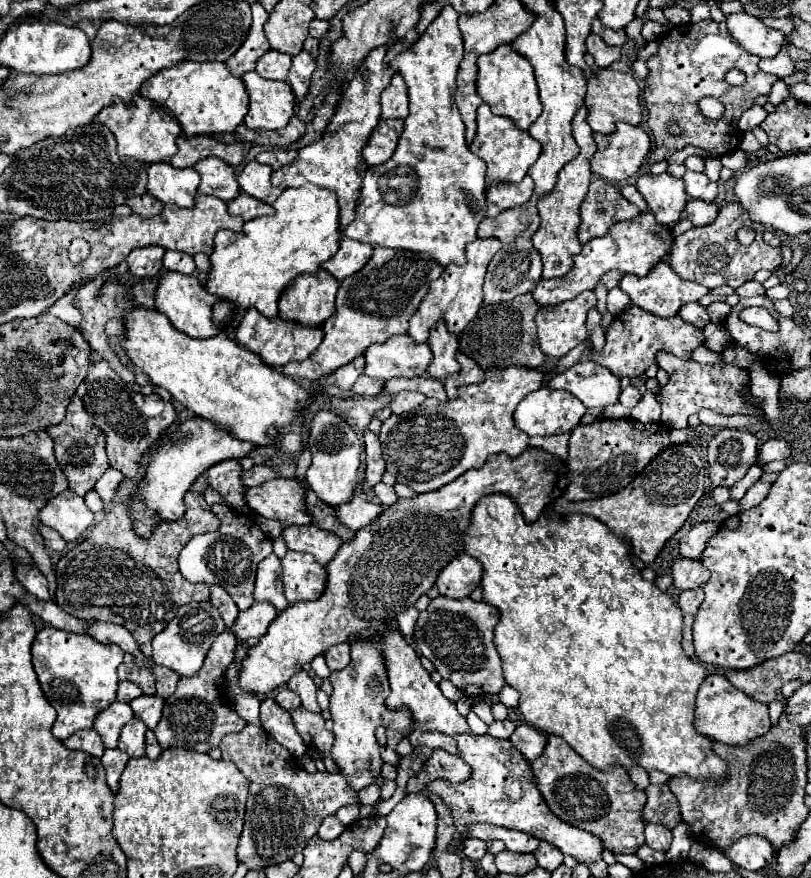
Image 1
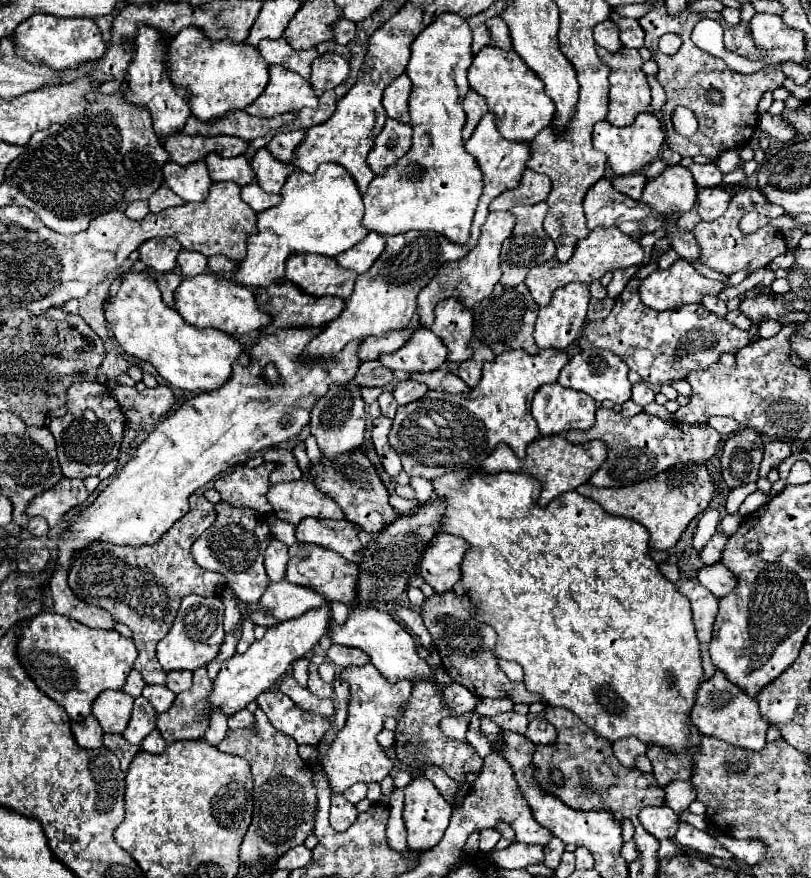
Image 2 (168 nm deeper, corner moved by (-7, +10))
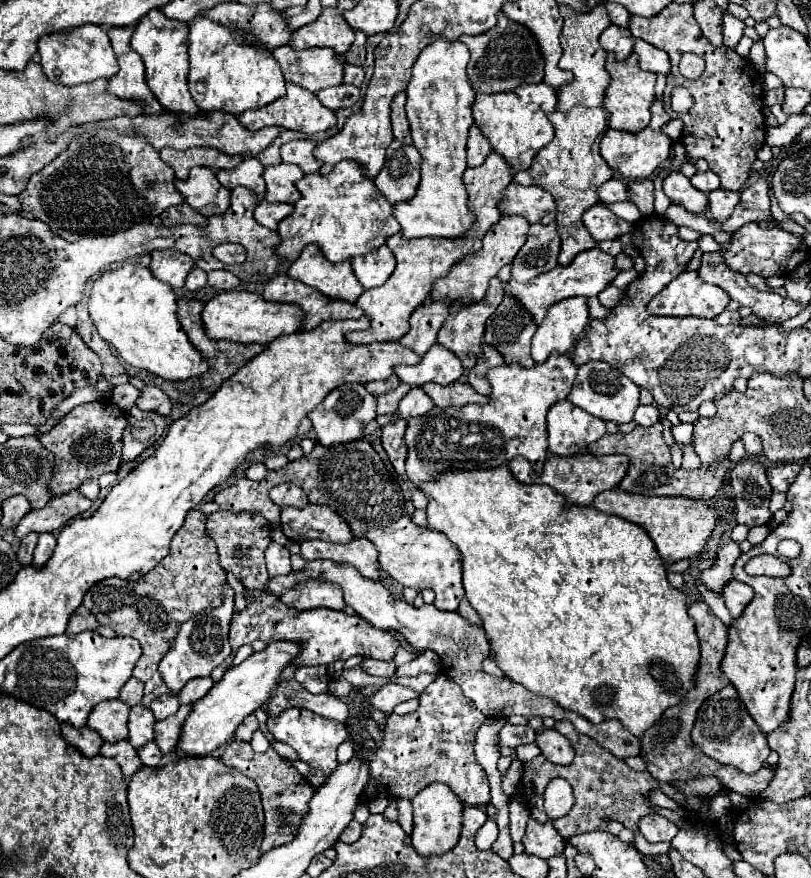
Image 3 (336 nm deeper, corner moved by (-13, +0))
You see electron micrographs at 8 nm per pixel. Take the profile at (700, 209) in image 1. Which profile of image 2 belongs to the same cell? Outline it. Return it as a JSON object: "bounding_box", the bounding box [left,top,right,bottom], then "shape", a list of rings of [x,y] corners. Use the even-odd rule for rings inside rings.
{"bounding_box":[697,185,729,221],"shape":[[[723,185],[697,191],[697,213],[703,221],[715,221],[727,211],[725,195],[729,195],[729,191]]]}

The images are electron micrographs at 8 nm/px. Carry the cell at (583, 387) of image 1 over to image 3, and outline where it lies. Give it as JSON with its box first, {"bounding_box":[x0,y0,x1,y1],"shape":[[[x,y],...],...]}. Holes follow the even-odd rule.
{"bounding_box":[567,361,639,423],"shape":[[[591,361],[591,363],[585,363],[579,367],[575,385],[573,385],[571,393],[567,395],[567,399],[573,405],[589,411],[591,415],[595,415],[603,421],[611,419],[615,423],[627,423],[627,421],[633,421],[633,413],[639,407],[639,387],[613,365],[609,365],[605,361]]]}

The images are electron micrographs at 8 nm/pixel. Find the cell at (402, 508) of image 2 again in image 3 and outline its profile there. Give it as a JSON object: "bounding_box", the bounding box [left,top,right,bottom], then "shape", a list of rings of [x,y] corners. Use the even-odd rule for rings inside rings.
{"bounding_box":[419,465,699,737],"shape":[[[501,465],[497,469],[479,469],[479,471],[465,471],[465,473],[445,473],[439,481],[431,481],[421,485],[419,489],[425,491],[429,505],[427,505],[427,525],[433,531],[441,531],[453,541],[461,555],[463,555],[463,587],[465,597],[471,603],[471,607],[479,613],[483,621],[483,629],[487,633],[491,655],[497,667],[515,683],[521,683],[531,693],[539,697],[553,699],[563,709],[575,711],[577,715],[585,717],[589,723],[603,723],[607,719],[621,721],[635,737],[641,737],[649,725],[655,725],[667,707],[677,705],[685,699],[689,689],[693,689],[695,673],[699,669],[699,639],[695,633],[695,621],[687,613],[687,597],[669,585],[665,563],[659,557],[655,543],[635,523],[629,523],[621,517],[601,513],[593,507],[565,507],[565,501],[561,495],[557,495],[549,485],[525,485],[519,483],[507,465]]]}

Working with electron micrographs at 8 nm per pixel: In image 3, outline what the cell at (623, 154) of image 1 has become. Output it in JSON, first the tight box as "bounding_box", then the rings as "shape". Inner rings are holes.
{"bounding_box":[599,99,671,181],"shape":[[[655,99],[653,103],[653,117],[651,123],[641,131],[641,133],[625,133],[625,131],[615,131],[615,129],[607,129],[607,133],[601,137],[599,149],[601,149],[601,157],[607,161],[607,165],[619,173],[625,179],[631,181],[643,181],[647,177],[651,177],[659,165],[669,157],[669,149],[671,149],[671,139],[661,131],[661,125],[667,123],[671,117],[667,115],[663,107],[663,101]]]}

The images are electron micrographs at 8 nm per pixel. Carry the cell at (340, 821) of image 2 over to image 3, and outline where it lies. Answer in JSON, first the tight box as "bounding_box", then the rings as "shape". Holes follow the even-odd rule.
{"bounding_box":[341,819,361,843],"shape":[[[355,819],[343,829],[343,833],[341,833],[341,841],[343,843],[353,843],[353,841],[357,841],[361,837],[361,823],[357,823]]]}

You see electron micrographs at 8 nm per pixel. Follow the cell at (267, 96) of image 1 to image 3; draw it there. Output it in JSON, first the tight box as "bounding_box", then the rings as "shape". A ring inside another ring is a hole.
{"bounding_box":[237,83,337,133],"shape":[[[287,83],[287,95],[257,109],[257,111],[245,111],[237,117],[245,127],[255,127],[255,129],[263,129],[269,125],[277,125],[277,127],[285,127],[285,129],[295,129],[295,131],[305,131],[305,133],[319,133],[319,131],[327,131],[331,129],[337,119],[335,113],[331,109],[325,109],[325,105],[321,105],[321,101],[317,99],[317,95],[309,93],[307,89],[301,89],[299,85]]]}

